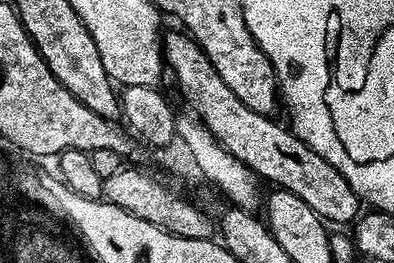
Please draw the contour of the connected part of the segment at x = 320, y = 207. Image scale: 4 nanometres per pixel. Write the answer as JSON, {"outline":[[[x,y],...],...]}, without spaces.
{"outline":[[[180,30],[166,32],[162,36],[162,60],[167,71],[168,68],[172,71],[181,98],[196,111],[195,119],[203,124],[205,130],[227,152],[234,154],[238,162],[247,166],[253,177],[260,179],[261,176],[277,189],[294,194],[294,198],[302,198],[302,202],[306,202],[306,206],[310,206],[310,210],[329,225],[351,225],[361,215],[360,197],[328,162],[307,148],[283,123],[275,124],[275,119],[258,114],[250,110],[250,106],[238,102],[234,90],[218,78],[214,66],[191,36]]]}

